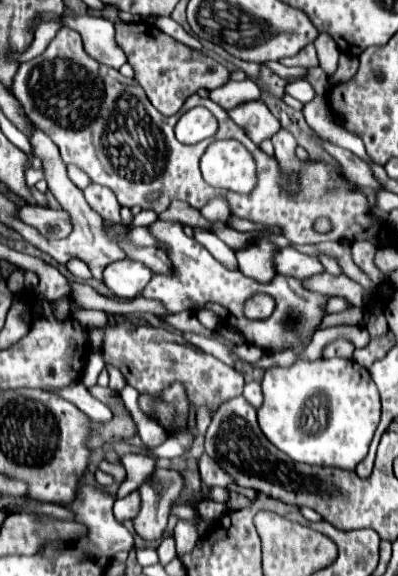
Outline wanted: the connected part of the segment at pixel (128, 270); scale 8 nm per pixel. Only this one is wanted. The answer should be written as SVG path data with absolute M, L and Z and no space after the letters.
M121 259L103 271L103 283L117 299L135 299L139 291L153 279L153 271L135 259Z

